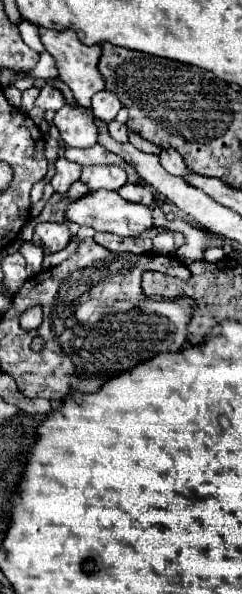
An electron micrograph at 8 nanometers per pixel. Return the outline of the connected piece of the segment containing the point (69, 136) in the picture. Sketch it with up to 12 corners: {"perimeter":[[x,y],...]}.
{"perimeter":[[63,105],[53,123],[67,147],[97,143],[91,111]]}

